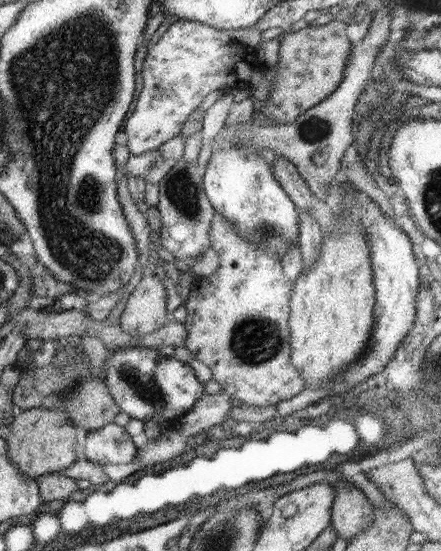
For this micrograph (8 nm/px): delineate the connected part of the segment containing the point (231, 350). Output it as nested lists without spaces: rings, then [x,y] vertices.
[[[214,212],[214,216],[212,216],[210,246],[214,251],[218,252],[220,268],[218,268],[214,274],[210,274],[210,276],[200,278],[198,282],[194,283],[189,292],[186,301],[187,316],[184,321],[189,336],[185,343],[185,348],[190,351],[195,360],[203,362],[212,370],[214,380],[222,386],[221,392],[232,396],[234,399],[238,399],[240,405],[266,407],[270,405],[278,405],[282,400],[290,400],[294,398],[305,390],[305,382],[303,378],[300,377],[299,371],[296,371],[291,364],[290,330],[288,321],[290,312],[290,294],[292,294],[294,283],[292,280],[286,278],[286,274],[284,274],[284,266],[282,266],[282,259],[278,260],[278,256],[266,254],[264,250],[260,250],[260,248],[256,248],[254,244],[246,242],[244,236],[236,234],[236,230],[232,228],[232,224],[230,224],[222,214],[218,214],[218,212]]]

